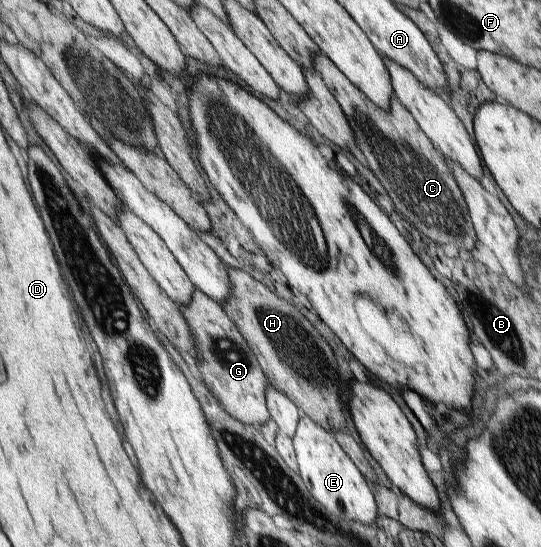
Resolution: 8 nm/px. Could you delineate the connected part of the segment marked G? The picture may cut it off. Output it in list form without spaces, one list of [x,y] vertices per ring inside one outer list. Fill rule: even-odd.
[[[200,290],[194,292],[190,303],[181,307],[200,348],[196,361],[205,385],[232,418],[238,418],[240,422],[253,427],[254,424],[266,424],[271,419],[266,402],[270,381],[243,333],[236,328],[233,320],[228,318],[216,301]]]

